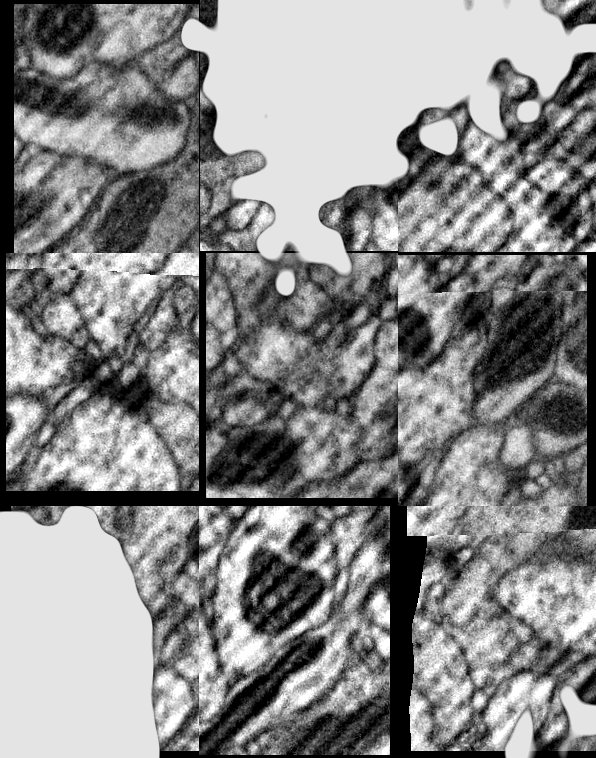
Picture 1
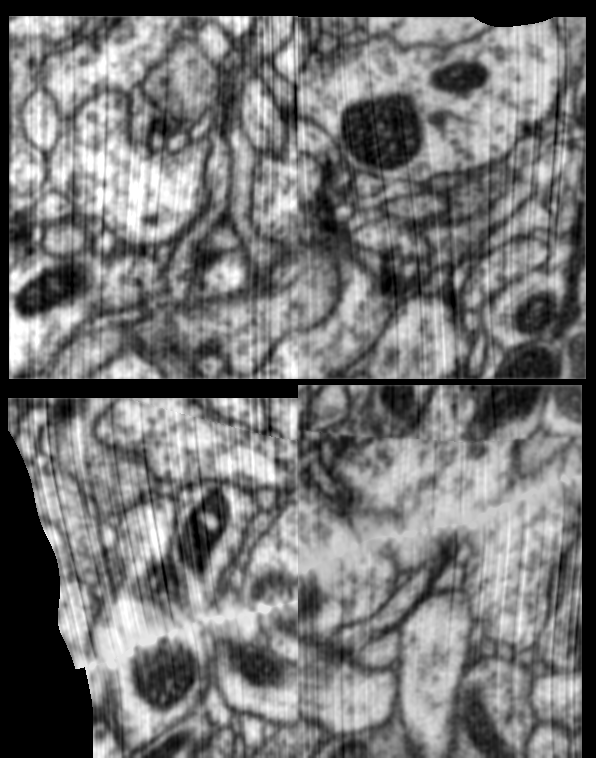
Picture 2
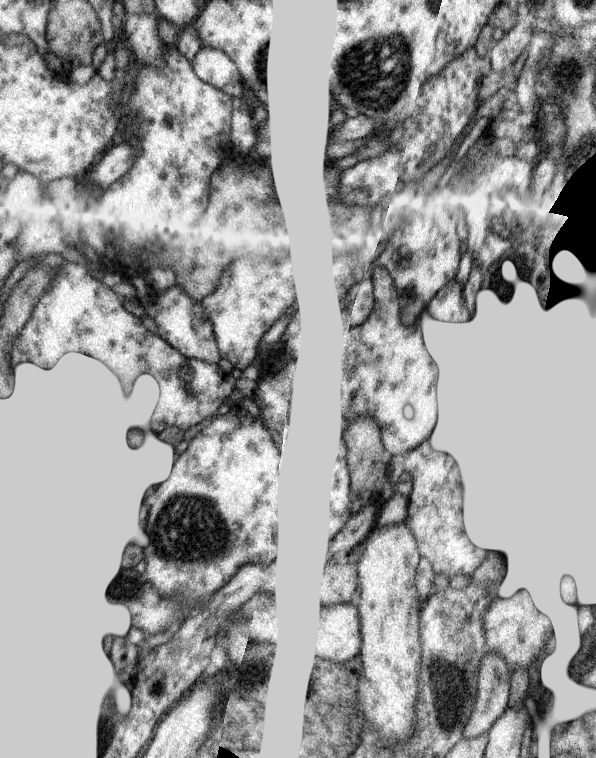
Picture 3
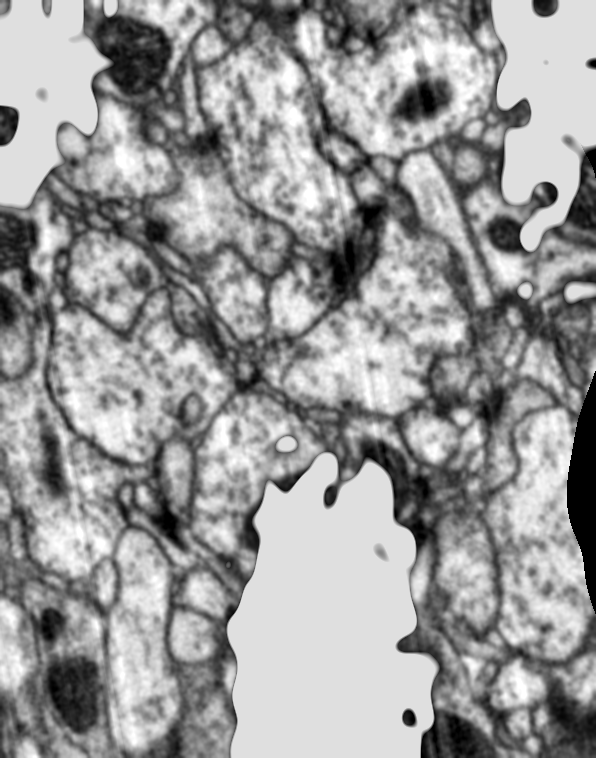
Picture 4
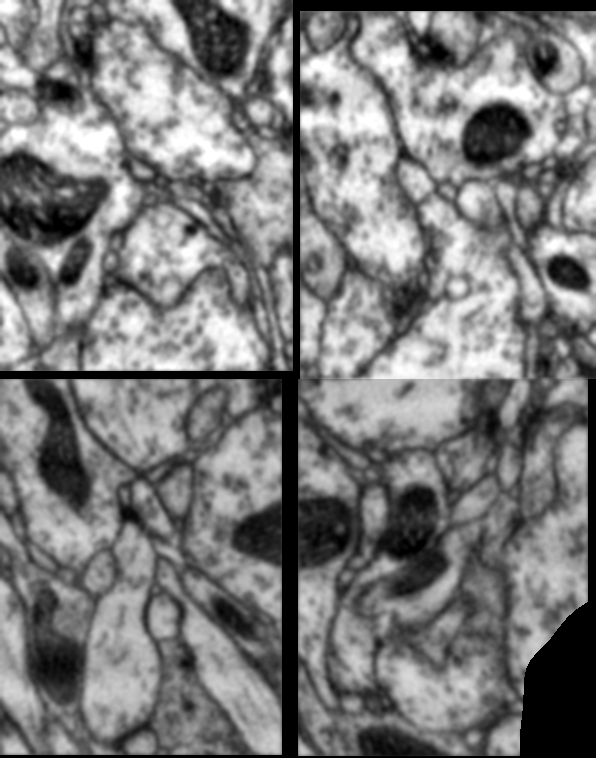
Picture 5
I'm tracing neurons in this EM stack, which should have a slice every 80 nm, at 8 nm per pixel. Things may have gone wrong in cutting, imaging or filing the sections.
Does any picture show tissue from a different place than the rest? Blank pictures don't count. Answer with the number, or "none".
none

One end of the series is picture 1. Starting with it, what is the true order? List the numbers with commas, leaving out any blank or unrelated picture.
1, 2, 3, 4, 5

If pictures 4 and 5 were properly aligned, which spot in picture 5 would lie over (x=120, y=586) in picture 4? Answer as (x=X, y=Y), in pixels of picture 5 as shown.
(x=110, y=571)

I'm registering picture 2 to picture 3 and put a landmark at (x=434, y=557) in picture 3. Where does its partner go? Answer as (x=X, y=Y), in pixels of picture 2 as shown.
(x=486, y=630)

